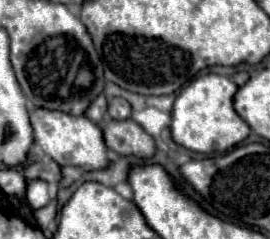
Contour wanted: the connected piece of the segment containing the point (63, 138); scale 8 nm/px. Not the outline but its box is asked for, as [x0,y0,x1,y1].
[31,108,109,170]

